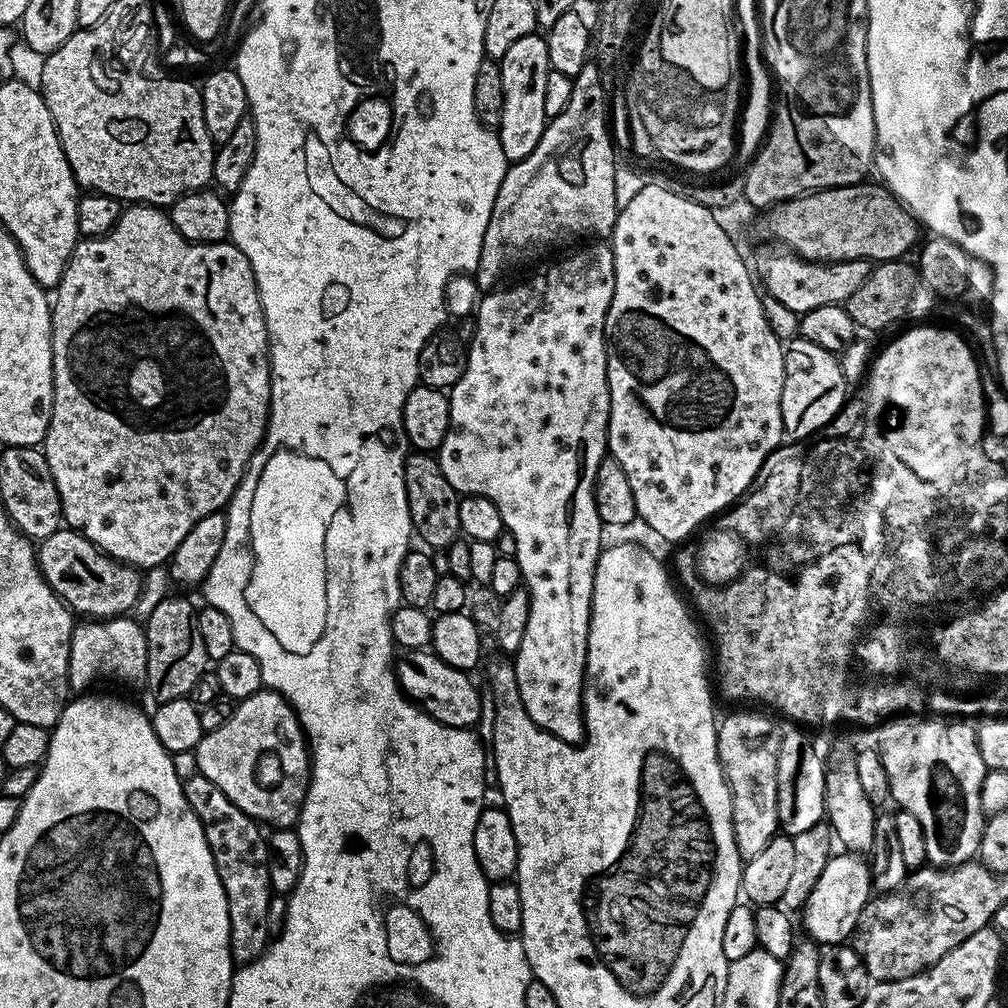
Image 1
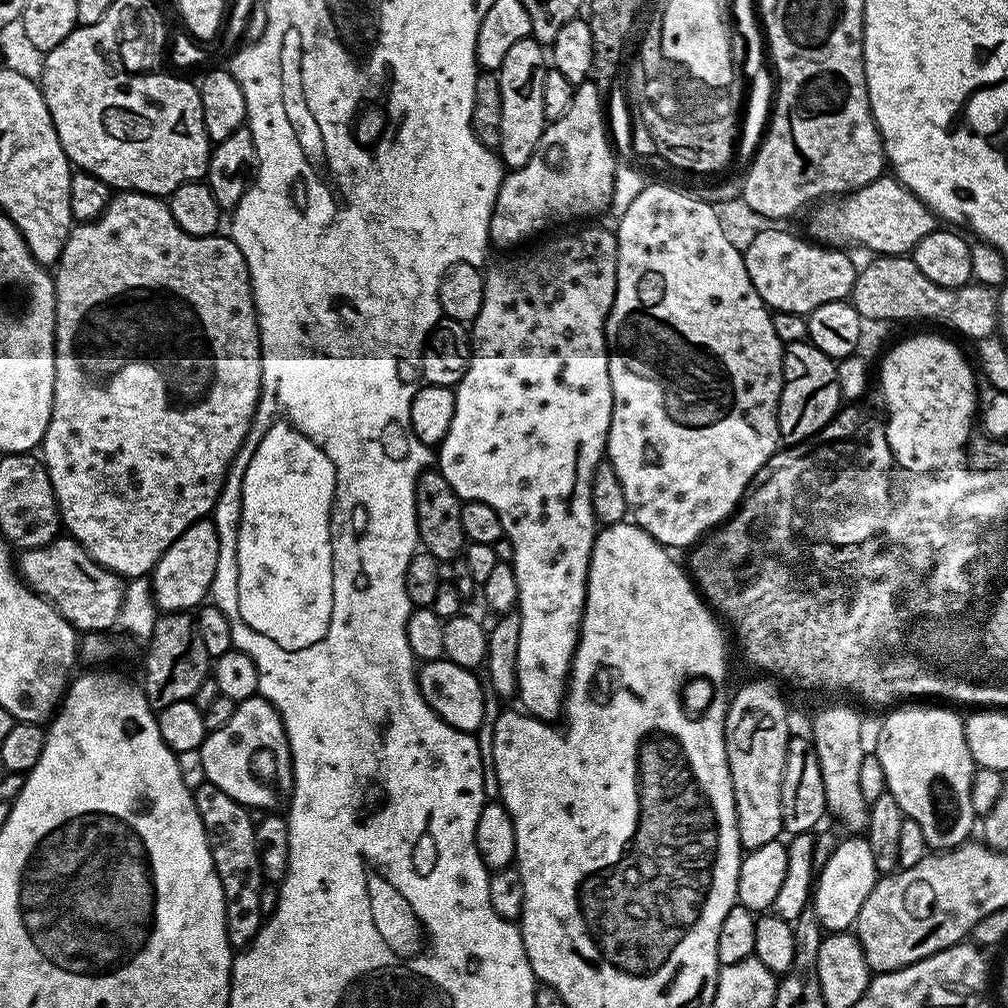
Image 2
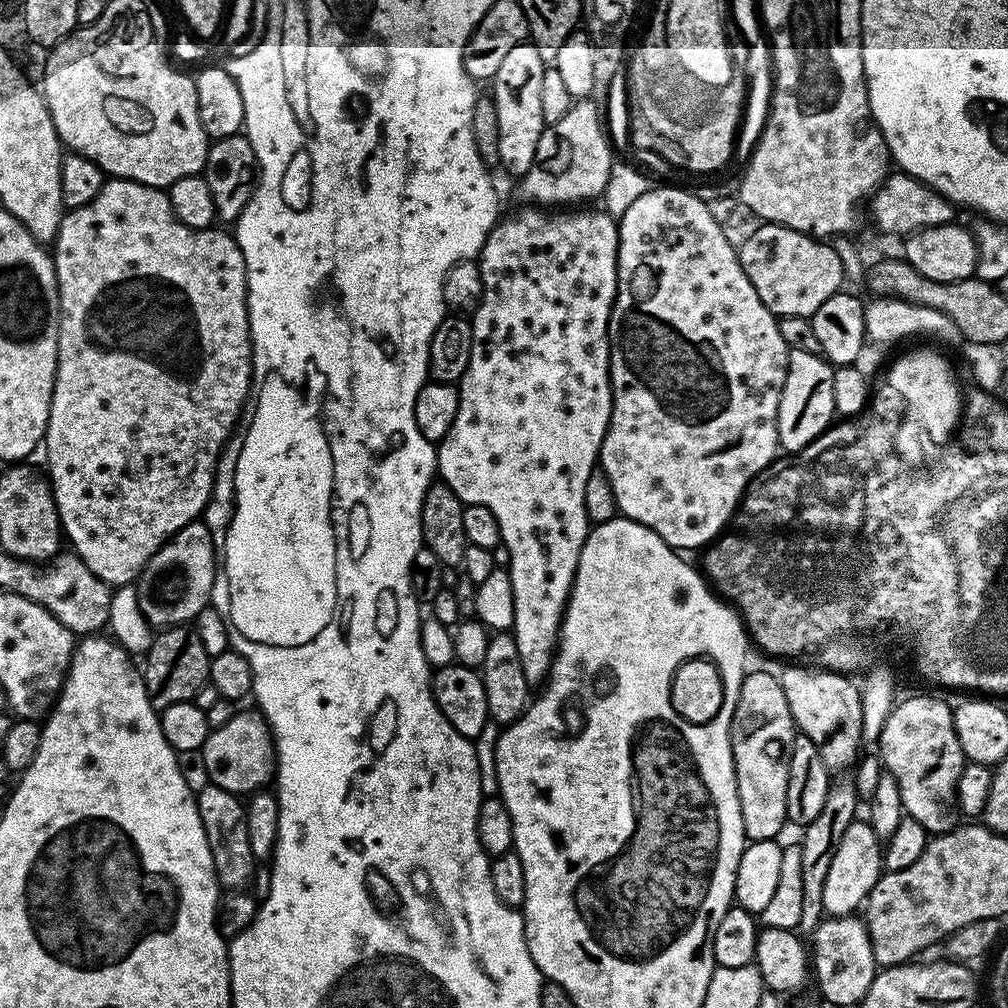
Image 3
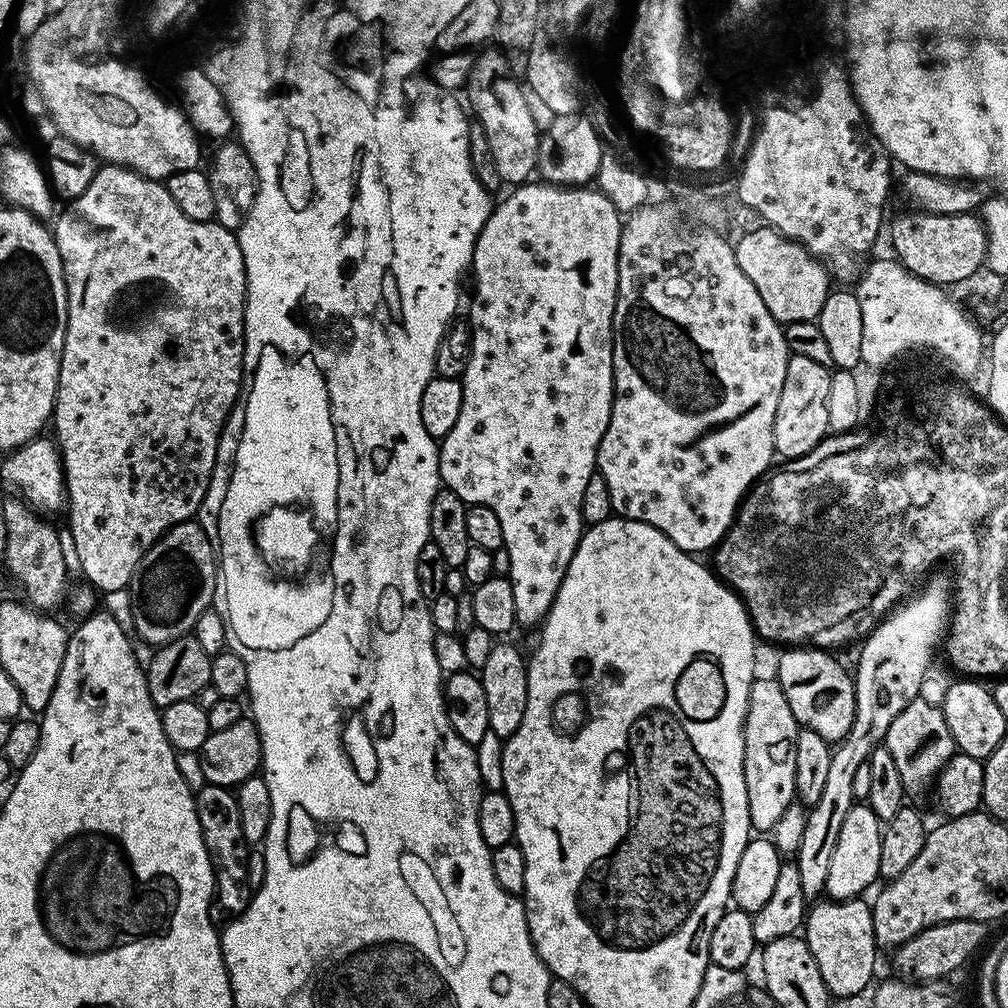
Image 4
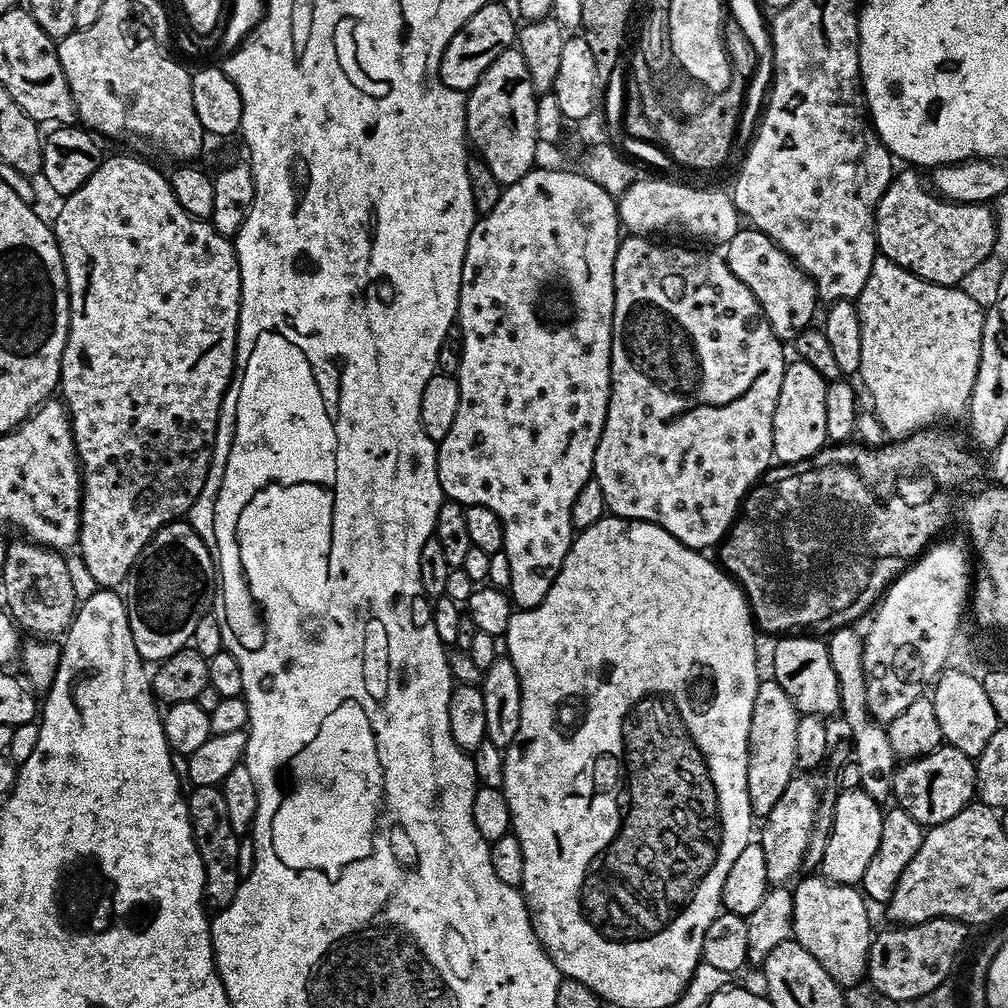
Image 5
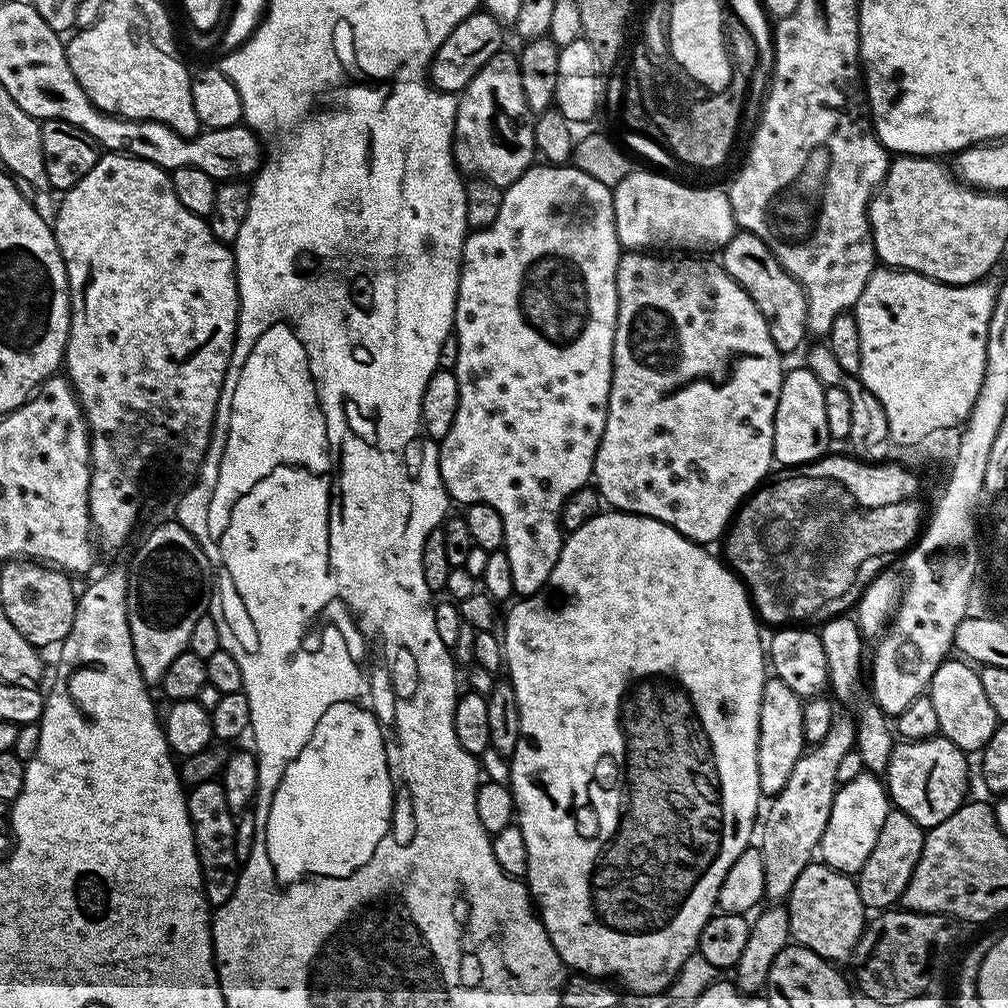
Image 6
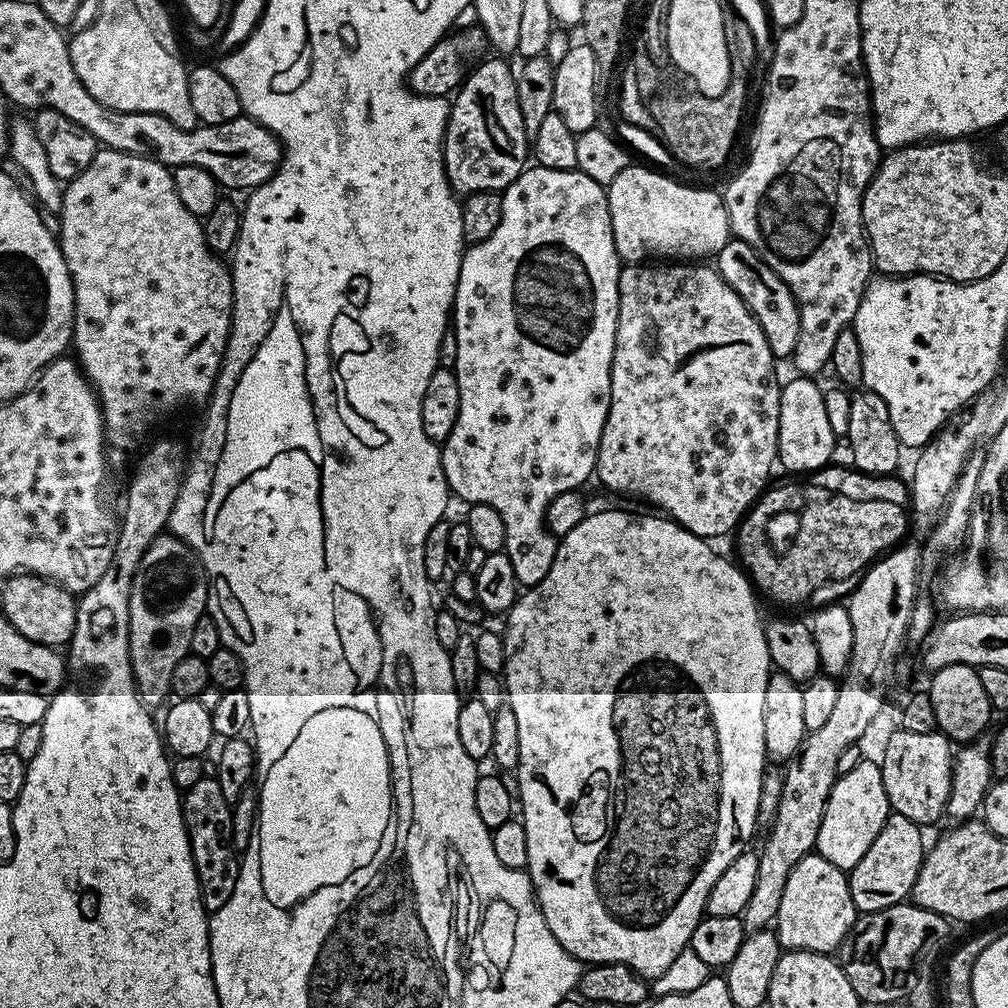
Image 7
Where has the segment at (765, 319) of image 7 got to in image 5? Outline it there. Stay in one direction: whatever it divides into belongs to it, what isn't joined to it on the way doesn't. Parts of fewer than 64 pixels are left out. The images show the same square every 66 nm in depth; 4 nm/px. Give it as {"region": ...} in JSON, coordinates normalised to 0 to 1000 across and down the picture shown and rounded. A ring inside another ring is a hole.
{"region":[[[745,224],[735,225],[720,239],[720,257],[726,271],[748,292],[758,314],[775,338],[785,339],[797,325],[807,320],[812,295],[806,275],[799,272],[760,232]]]}

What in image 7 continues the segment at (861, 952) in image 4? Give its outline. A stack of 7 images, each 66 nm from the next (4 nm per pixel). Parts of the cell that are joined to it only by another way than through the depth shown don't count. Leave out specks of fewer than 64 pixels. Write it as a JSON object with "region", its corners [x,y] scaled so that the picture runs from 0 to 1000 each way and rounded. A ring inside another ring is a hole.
{"region":[[[807,847],[796,851],[796,855],[784,863],[780,883],[776,883],[776,895],[772,898],[768,924],[775,941],[825,946],[842,929],[850,910],[847,891],[843,891],[841,865]]]}

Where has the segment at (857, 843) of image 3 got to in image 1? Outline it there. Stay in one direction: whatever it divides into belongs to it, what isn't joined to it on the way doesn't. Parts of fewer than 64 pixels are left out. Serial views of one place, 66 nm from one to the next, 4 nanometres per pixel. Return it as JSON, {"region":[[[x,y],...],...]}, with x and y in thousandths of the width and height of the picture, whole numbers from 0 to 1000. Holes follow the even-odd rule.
{"region":[[[849,847],[826,848],[819,855],[819,863],[815,863],[815,871],[812,871],[812,879],[804,883],[804,891],[796,902],[798,921],[801,932],[809,933],[814,938],[836,937],[849,924],[849,916],[857,900],[866,888],[865,866],[862,858],[857,857]]]}

